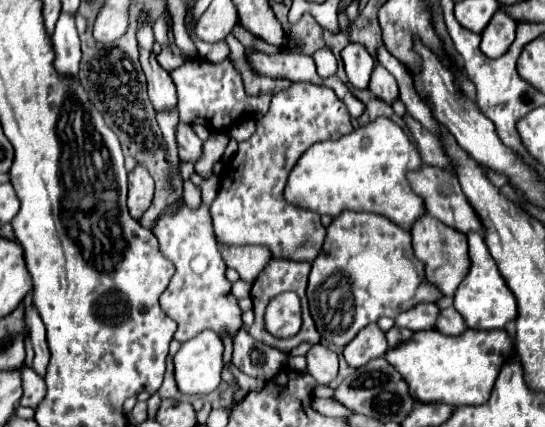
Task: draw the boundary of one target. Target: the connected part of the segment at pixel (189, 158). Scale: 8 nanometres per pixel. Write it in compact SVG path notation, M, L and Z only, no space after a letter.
M182 124L178 126L178 154L182 162L192 162L196 164L202 156L202 140L194 134L194 130L190 128L190 124Z

